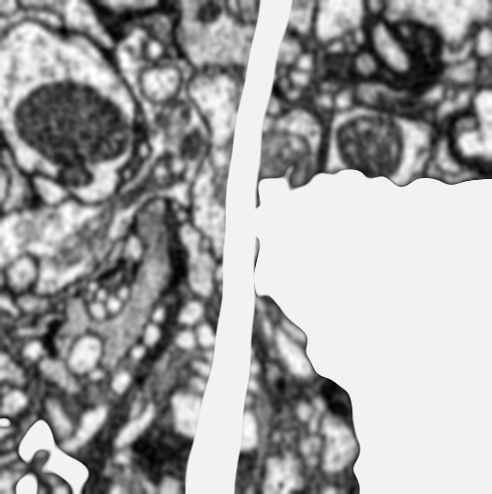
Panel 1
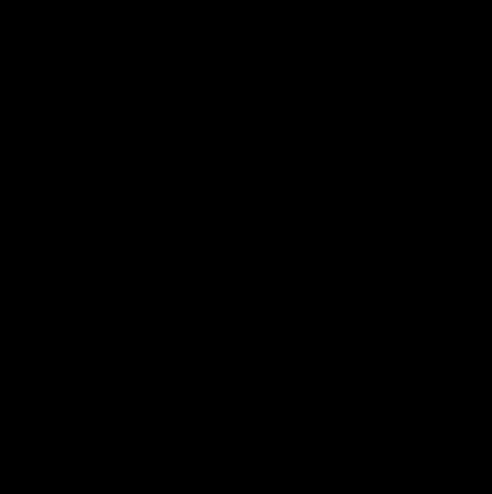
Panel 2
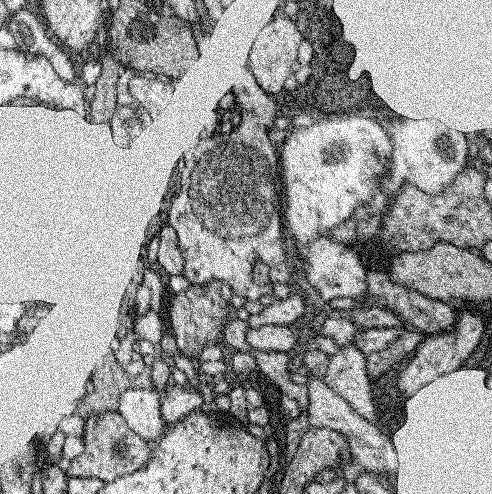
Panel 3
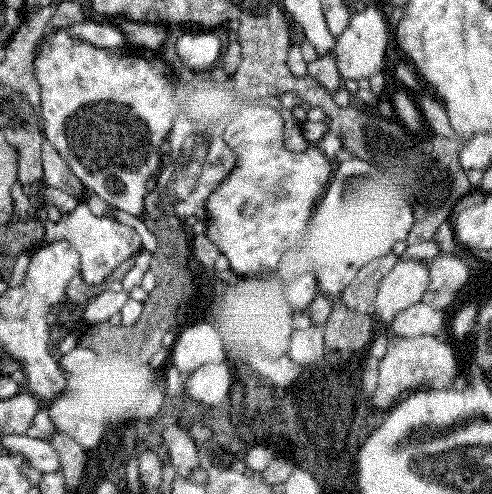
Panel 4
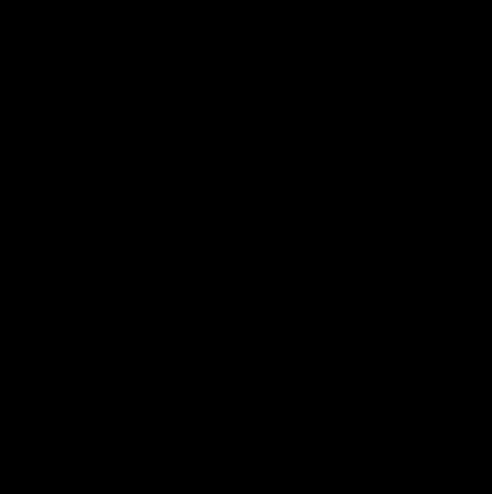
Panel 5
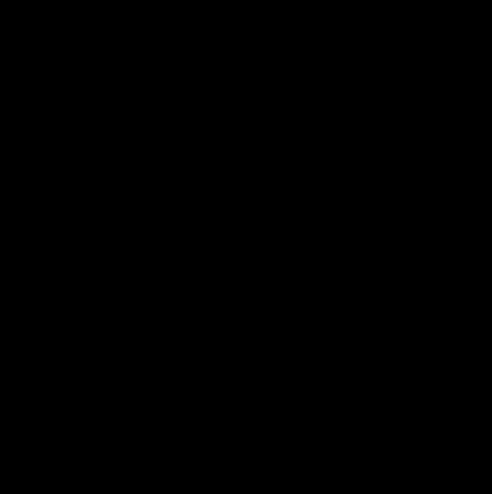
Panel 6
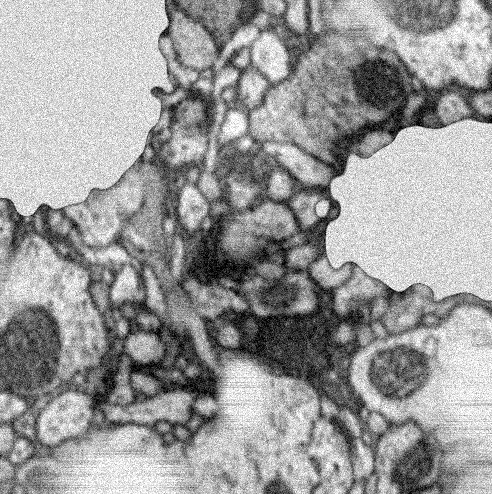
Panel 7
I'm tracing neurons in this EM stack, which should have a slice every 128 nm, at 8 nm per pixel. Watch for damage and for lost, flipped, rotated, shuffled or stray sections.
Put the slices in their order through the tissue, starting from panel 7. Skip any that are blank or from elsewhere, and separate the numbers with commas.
7, 4, 1, 3

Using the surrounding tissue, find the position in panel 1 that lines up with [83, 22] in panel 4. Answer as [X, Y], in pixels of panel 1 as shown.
[32, 15]

